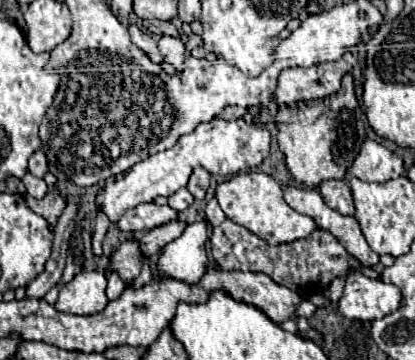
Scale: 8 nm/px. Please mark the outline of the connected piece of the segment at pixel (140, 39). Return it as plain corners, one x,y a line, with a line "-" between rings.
129,26
129,34
131,34
131,42
135,46
139,46
151,58
151,62
155,62
155,64
163,62
159,50
157,50
157,42
149,34
143,34
137,26

